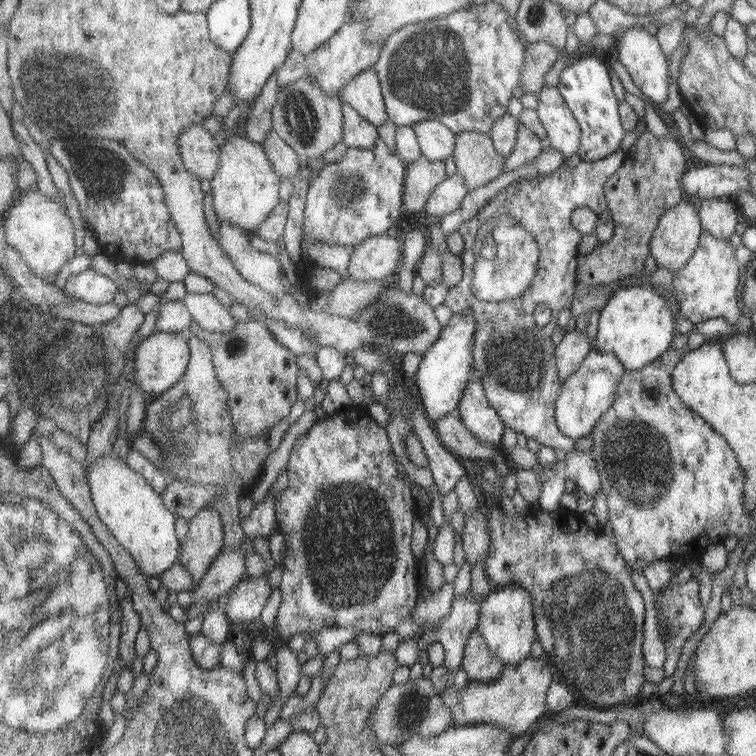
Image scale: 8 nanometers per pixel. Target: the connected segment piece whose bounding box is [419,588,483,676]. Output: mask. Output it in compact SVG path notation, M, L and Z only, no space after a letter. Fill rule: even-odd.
M473 592L465 596L455 596L451 614L439 622L437 628L425 631L419 639L419 646L426 650L433 642L441 642L445 648L445 667L452 676L462 669L465 657L465 648L473 630L478 628L481 618L483 600L479 600Z

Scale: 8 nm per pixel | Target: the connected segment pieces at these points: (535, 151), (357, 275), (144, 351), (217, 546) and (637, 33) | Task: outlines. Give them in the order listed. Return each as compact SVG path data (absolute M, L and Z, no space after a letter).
M521 124L518 130L518 141L515 150L506 158L505 172L517 170L529 163L537 163L543 152L543 141L527 126Z
M388 235L367 238L351 252L347 272L355 281L379 281L398 273L403 260L403 241Z
M153 332L135 348L135 384L141 392L164 394L184 378L190 358L189 336L185 333Z
M206 507L188 524L190 534L181 543L178 562L191 571L195 580L200 581L225 546L224 520L220 512Z
M644 26L625 31L617 41L618 60L629 72L634 84L657 106L669 96L669 59L657 36L649 34Z

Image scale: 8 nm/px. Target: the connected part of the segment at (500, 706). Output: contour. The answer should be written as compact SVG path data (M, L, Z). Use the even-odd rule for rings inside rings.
M543 655L539 658L527 658L524 662L517 665L506 664L501 677L490 683L474 681L463 689L453 686L450 682L446 683L440 696L443 698L445 706L453 710L453 720L455 720L453 724L455 724L455 727L487 723L499 724L499 726L511 730L518 737L525 735L527 732L532 732L536 728L536 724L545 718L545 715L549 712L549 687L553 684L553 678L557 678L557 674L553 674L553 666L549 666L549 662L546 662L546 659Z

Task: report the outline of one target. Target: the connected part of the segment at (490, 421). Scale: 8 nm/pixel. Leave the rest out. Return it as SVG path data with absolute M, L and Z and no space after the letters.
M471 380L465 390L458 412L471 434L484 444L494 444L500 447L506 423L500 412L492 406L484 383L481 380Z

